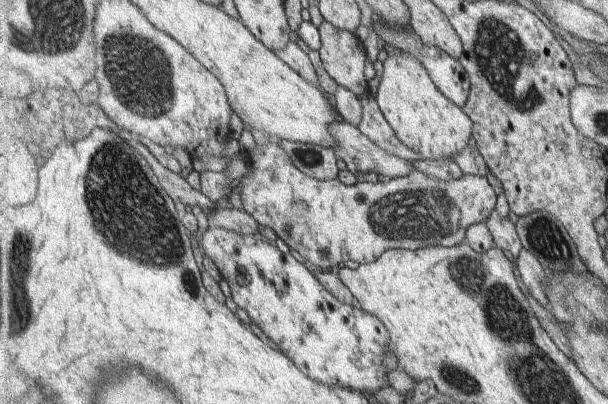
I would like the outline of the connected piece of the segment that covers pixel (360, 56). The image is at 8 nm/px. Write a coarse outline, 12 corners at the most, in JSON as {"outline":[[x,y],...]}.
{"outline":[[320,26],[324,67],[360,98],[371,95],[367,49],[353,32]]}

